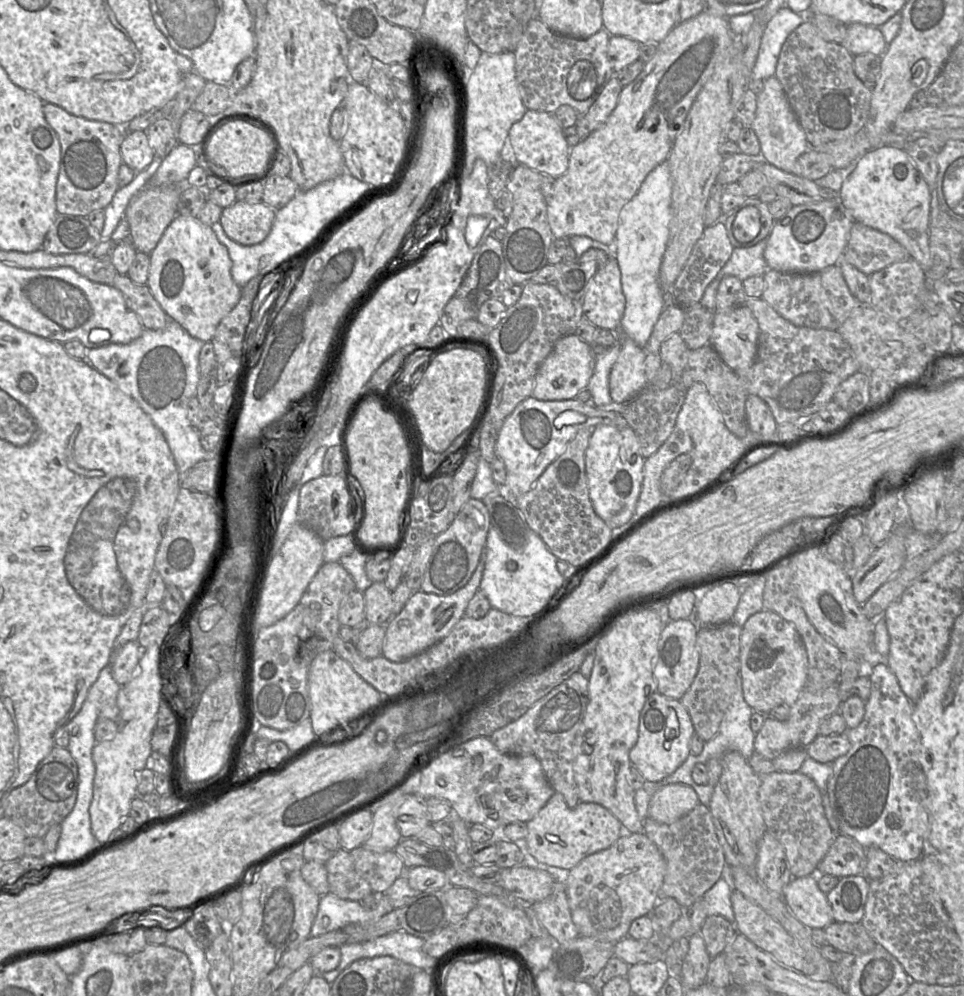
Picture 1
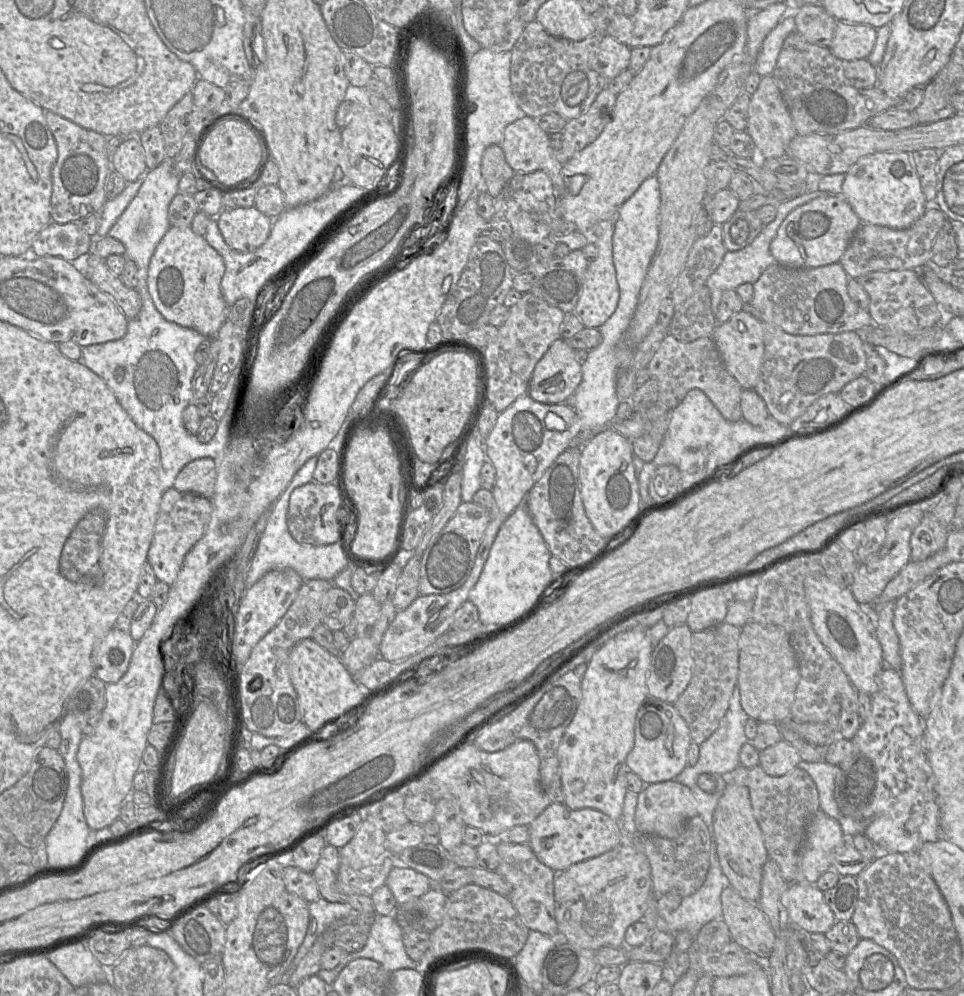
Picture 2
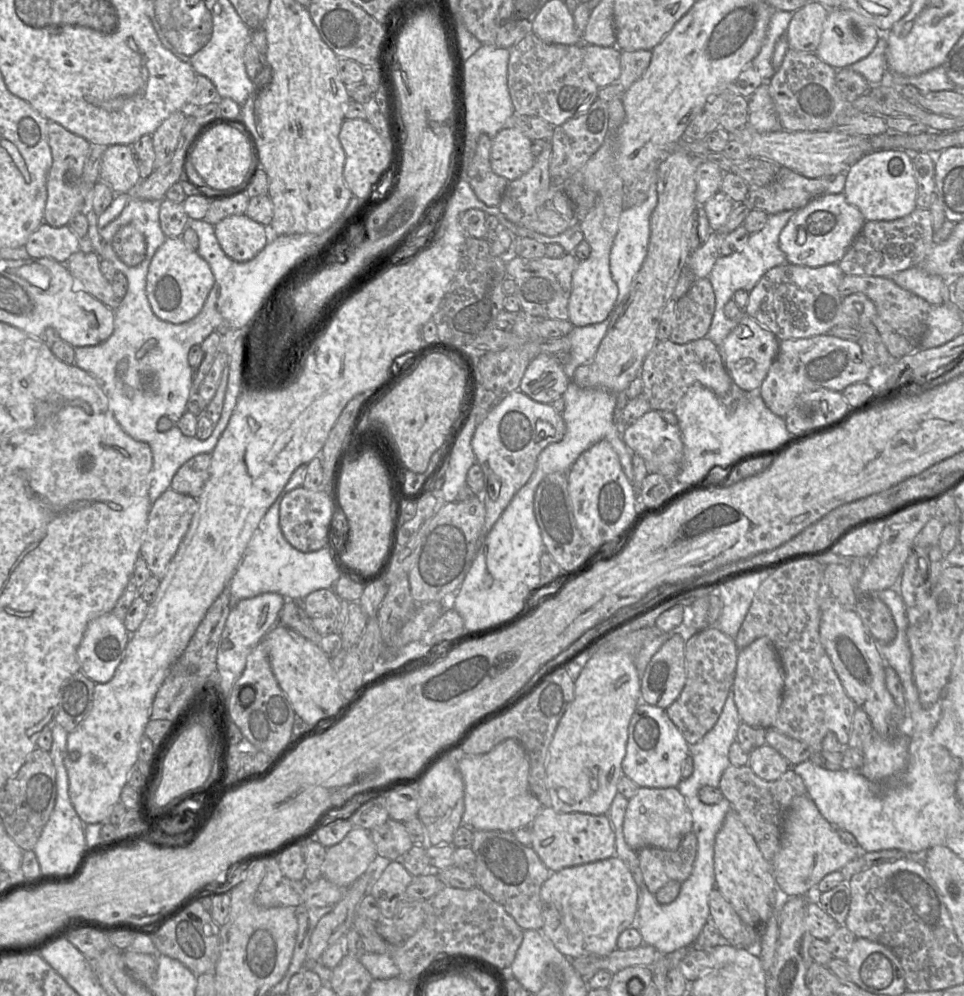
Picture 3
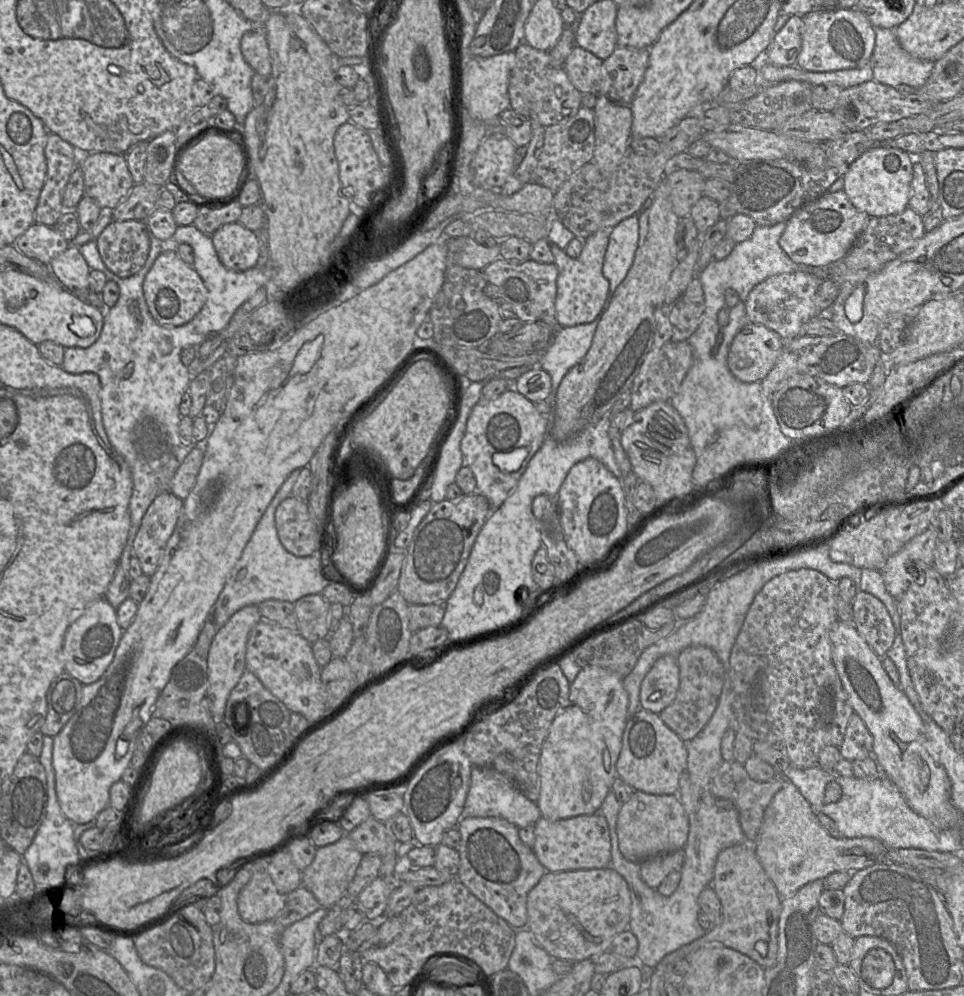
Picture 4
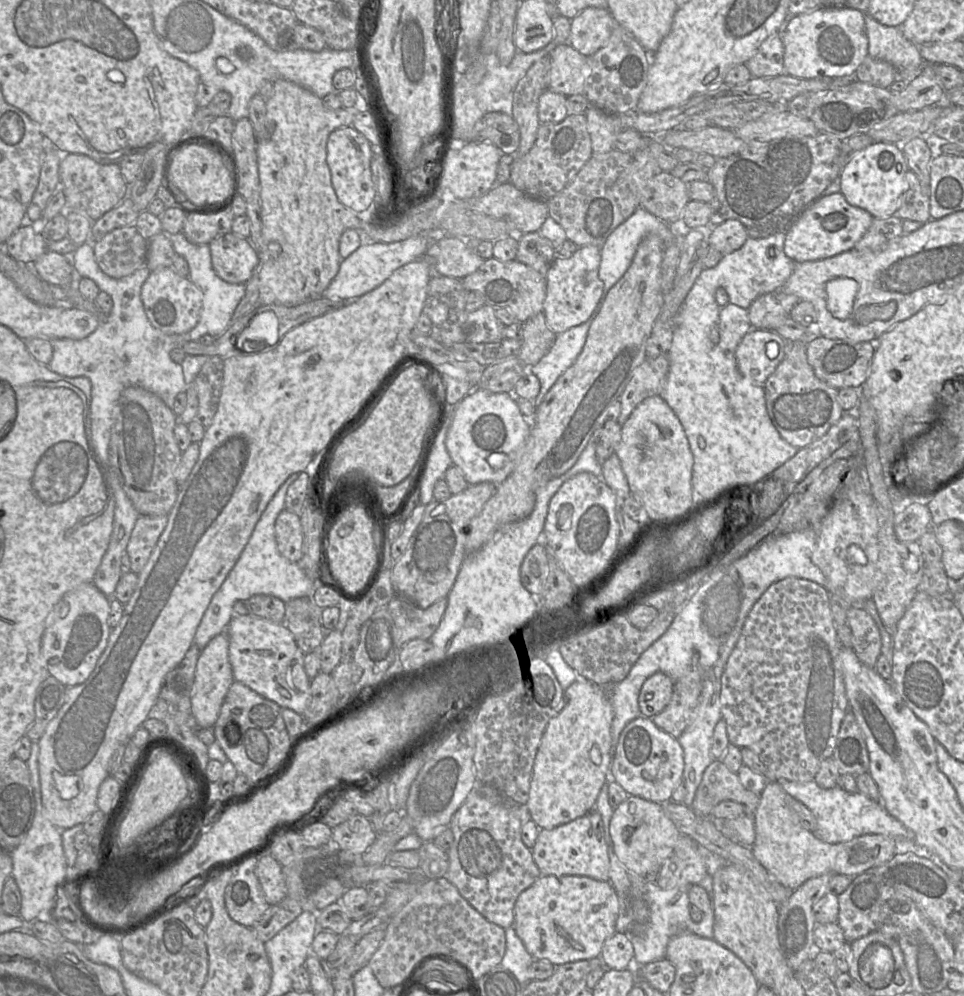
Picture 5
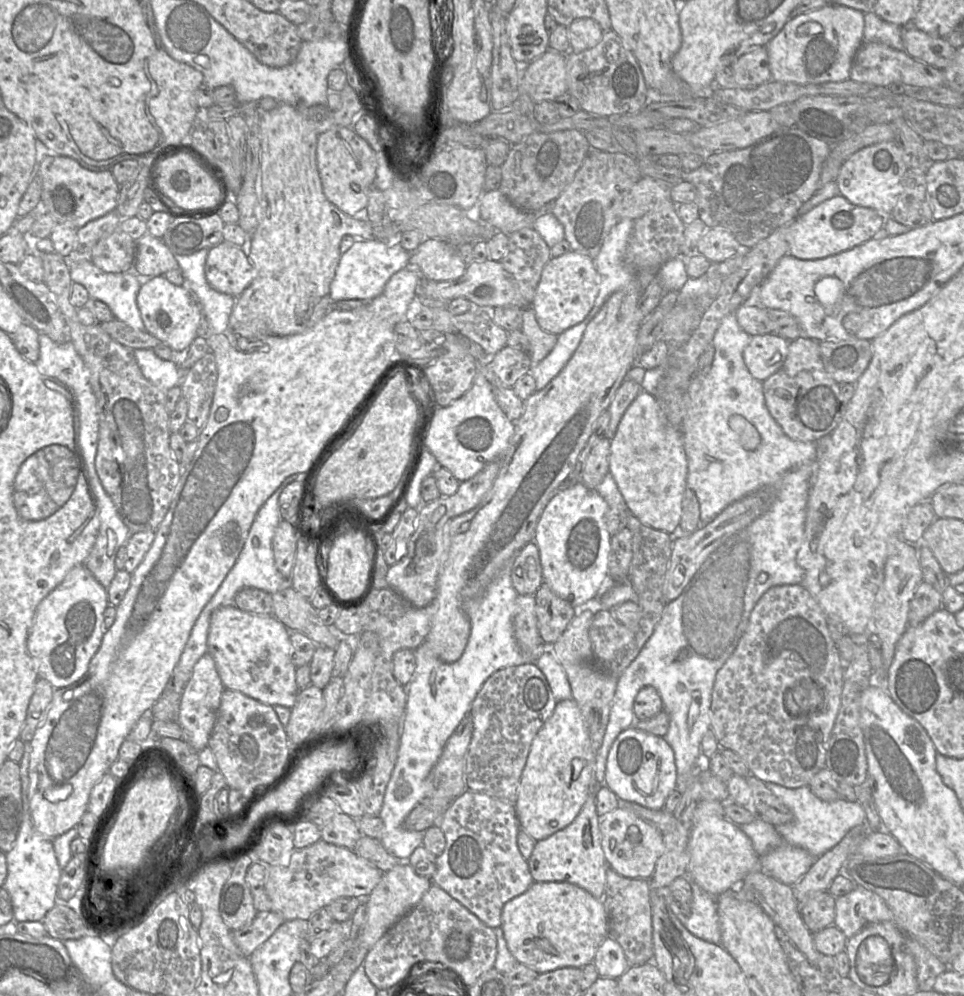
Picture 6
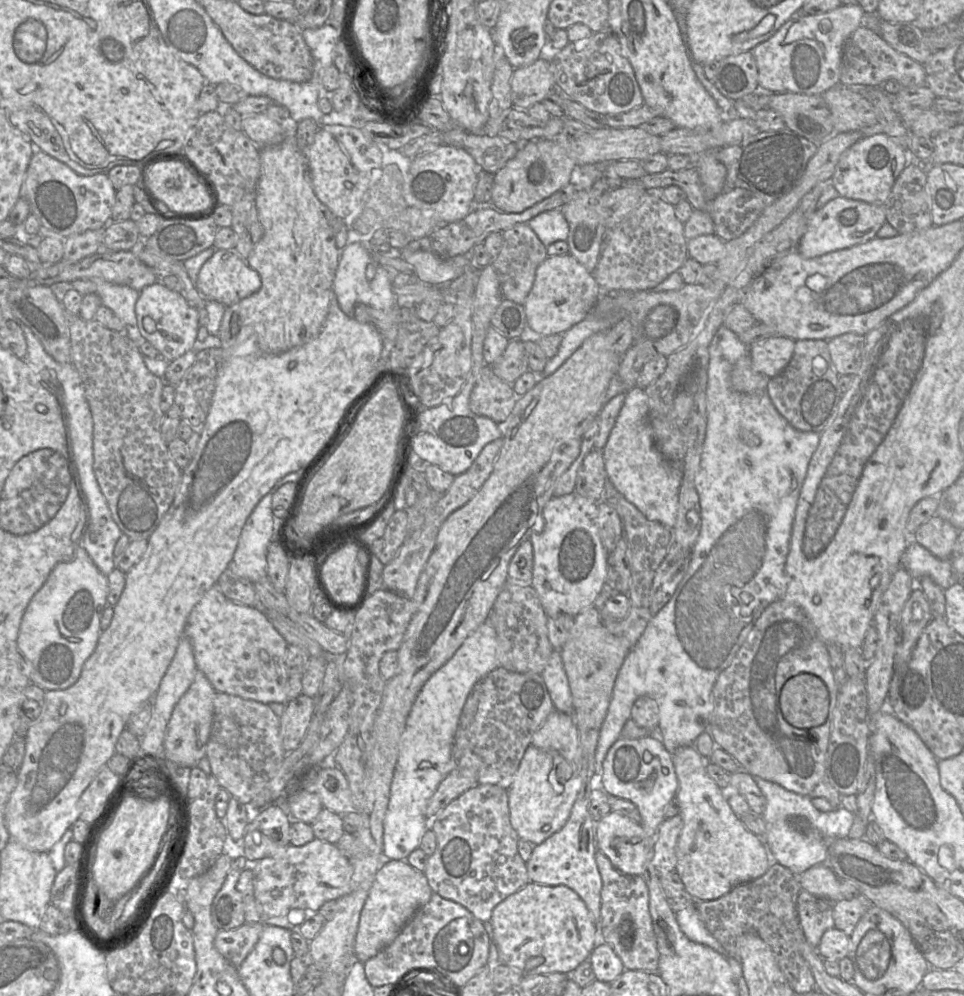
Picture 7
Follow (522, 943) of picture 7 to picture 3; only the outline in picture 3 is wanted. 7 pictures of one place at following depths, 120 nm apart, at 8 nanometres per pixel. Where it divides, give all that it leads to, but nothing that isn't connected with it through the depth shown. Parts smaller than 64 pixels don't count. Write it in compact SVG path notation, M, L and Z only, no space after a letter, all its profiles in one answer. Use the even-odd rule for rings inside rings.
M617 856L551 872L541 886L540 899L544 918L541 931L569 959L610 954L617 949L620 933L635 925L637 920L638 887L626 864Z

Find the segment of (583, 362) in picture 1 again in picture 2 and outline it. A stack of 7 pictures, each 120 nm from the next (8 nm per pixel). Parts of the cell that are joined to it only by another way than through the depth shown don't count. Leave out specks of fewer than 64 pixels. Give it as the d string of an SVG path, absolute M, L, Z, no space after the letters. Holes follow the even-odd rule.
M564 339L554 341L533 370L528 395L536 402L558 404L573 395L582 380L582 363L575 357L575 350Z

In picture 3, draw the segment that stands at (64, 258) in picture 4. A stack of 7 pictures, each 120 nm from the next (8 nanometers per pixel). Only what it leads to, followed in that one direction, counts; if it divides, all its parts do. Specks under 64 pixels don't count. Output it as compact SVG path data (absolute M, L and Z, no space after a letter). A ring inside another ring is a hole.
M77 251L66 262L66 266L80 289L86 291L111 310L116 310L119 299L100 270L101 258L94 251Z

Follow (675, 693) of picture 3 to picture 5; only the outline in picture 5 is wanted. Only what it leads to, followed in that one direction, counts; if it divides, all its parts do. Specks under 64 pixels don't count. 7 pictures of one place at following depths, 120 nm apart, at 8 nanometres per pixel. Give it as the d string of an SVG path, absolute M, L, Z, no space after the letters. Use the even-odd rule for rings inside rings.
M662 672L653 674L644 682L639 695L642 716L652 719L667 707L673 696L674 683Z

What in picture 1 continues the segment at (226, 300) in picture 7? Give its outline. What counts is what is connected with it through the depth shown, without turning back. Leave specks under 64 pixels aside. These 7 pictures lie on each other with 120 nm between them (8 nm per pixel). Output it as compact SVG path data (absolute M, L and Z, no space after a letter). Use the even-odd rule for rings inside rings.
M235 201L222 209L219 222L235 242L255 245L270 233L275 214L276 210L263 202Z

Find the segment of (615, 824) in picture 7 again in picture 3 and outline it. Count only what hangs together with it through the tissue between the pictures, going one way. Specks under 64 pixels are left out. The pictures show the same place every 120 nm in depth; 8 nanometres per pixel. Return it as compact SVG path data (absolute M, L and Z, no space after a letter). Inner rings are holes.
M639 787L636 795L628 800L623 833L626 843L635 851L645 847L676 850L684 837L692 831L692 826L691 812L677 787Z

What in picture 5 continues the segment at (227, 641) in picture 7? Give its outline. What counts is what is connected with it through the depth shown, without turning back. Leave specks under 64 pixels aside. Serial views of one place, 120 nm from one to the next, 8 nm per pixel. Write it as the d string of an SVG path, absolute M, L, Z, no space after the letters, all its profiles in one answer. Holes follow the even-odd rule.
M241 609L225 632L229 639L229 661L234 680L261 696L303 715L310 702L310 681L304 668L304 653L285 623L275 623Z

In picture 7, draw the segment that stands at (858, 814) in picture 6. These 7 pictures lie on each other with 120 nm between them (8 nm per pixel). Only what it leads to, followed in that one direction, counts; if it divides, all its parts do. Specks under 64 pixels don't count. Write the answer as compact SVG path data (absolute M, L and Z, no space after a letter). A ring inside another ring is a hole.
M761 777L753 778L766 798L766 809L761 814L766 824L765 846L771 859L788 868L795 876L799 877L815 865L825 864L829 842L848 838L855 814L842 806L831 812L819 811L810 796L791 792Z

